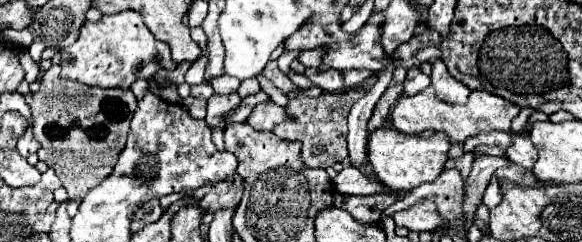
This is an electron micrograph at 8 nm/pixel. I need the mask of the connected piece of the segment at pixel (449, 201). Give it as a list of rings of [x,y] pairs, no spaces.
[[[448,169],[442,171],[436,181],[432,181],[430,185],[420,185],[416,189],[412,189],[402,201],[396,201],[392,207],[388,207],[384,211],[384,215],[394,215],[396,211],[400,211],[402,207],[410,207],[412,203],[416,203],[416,199],[430,199],[436,203],[440,215],[446,221],[464,221],[464,181],[460,177],[458,169]]]

